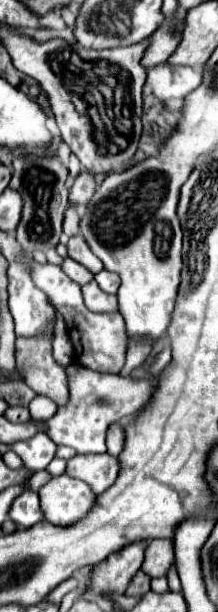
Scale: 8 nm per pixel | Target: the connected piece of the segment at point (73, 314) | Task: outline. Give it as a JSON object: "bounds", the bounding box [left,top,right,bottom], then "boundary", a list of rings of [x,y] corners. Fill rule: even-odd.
{"bounds":[17,250,127,374],"boundary":[[[21,250],[17,256],[31,272],[33,284],[43,290],[55,304],[55,308],[63,314],[67,332],[71,338],[71,344],[75,348],[75,358],[81,366],[95,370],[95,372],[111,372],[117,374],[123,364],[125,364],[125,350],[127,350],[127,336],[125,336],[125,322],[119,312],[109,312],[109,314],[95,314],[85,308],[83,296],[81,296],[81,286],[73,282],[69,276],[61,272],[59,266],[53,264],[41,264],[37,262],[31,252]]]}

